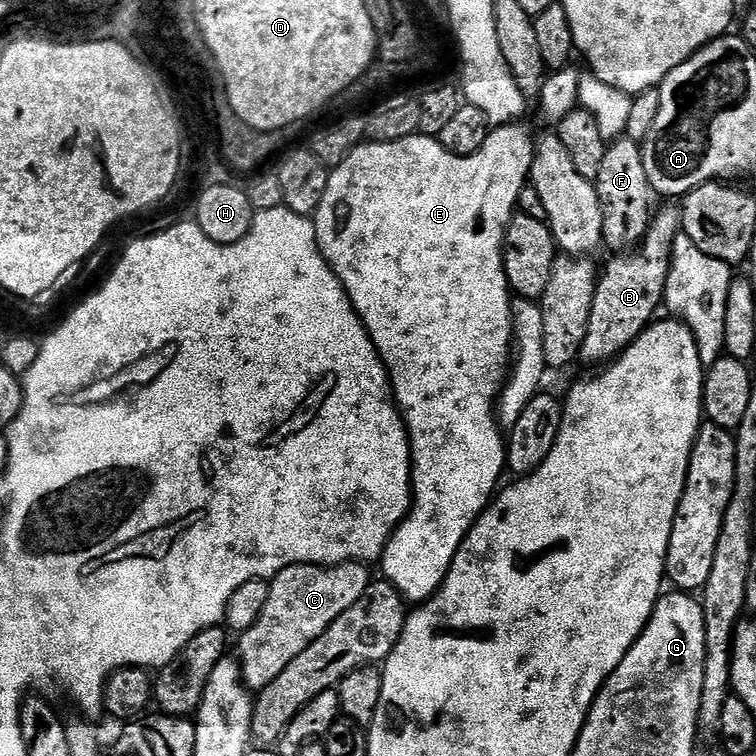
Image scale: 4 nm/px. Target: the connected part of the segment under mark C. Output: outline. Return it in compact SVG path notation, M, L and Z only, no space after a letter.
M347 560L344 564L295 564L286 566L286 570L273 576L268 585L270 598L266 598L266 606L262 606L258 622L254 622L254 626L239 637L238 659L244 683L249 689L259 690L270 686L270 682L274 682L274 678L278 678L278 674L282 674L282 670L286 670L286 666L290 666L290 662L302 654L302 650L312 645L337 618L346 614L346 610L350 610L350 606L354 606L354 602L366 594L366 586L372 583L374 576L368 571L369 565Z

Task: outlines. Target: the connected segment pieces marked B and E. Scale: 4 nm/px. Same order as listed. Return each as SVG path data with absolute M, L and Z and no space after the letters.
M664 208L655 213L648 232L638 245L638 250L616 254L599 273L594 302L590 306L590 326L586 326L586 342L582 342L580 360L588 364L607 366L628 349L653 323L655 314L664 304L666 278L670 274L672 246L682 229L680 209Z
M520 122L493 127L486 138L486 146L469 156L450 154L440 144L439 139L423 134L407 136L394 142L361 142L342 163L329 171L326 194L322 194L322 202L314 217L320 253L324 256L324 261L332 267L332 272L340 280L344 291L348 293L354 310L360 315L360 321L364 323L369 338L374 342L380 361L388 372L389 380L392 381L392 399L396 401L396 407L400 409L400 416L404 420L404 427L408 429L408 444L412 448L412 509L408 512L408 517L394 530L383 556L378 561L378 567L384 571L381 572L383 579L391 582L405 601L416 606L429 600L442 586L454 562L454 554L458 554L476 519L492 503L494 493L501 483L500 475L505 475L506 472L506 440L498 423L498 397L506 383L510 361L514 356L514 293L508 287L504 269L504 231L517 211L520 191L529 183L535 153L536 140Z

